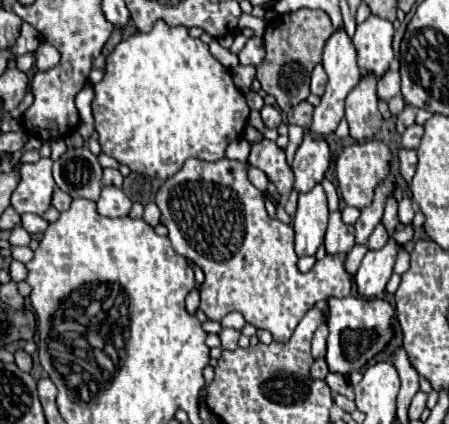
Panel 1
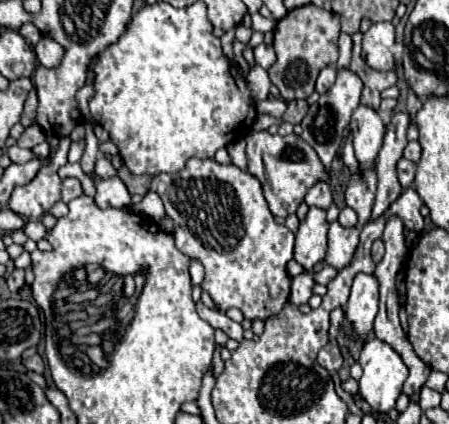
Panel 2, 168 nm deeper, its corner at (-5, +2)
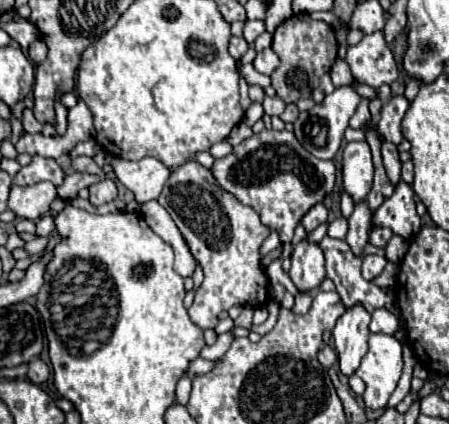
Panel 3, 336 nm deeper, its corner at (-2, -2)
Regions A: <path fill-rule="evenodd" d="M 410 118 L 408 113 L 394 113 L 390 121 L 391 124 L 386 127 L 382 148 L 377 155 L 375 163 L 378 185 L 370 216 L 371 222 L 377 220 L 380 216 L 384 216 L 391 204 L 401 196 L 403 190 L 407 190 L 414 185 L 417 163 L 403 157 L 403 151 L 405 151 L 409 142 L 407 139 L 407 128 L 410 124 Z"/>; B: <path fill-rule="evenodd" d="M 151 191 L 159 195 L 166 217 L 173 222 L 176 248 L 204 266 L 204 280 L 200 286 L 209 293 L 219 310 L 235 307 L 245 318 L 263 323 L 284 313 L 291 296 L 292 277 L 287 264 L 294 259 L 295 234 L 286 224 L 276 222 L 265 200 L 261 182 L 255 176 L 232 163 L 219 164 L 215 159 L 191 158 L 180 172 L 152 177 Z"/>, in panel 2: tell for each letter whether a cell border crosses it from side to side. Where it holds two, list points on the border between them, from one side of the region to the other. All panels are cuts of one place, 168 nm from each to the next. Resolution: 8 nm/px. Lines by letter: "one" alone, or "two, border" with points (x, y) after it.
A: two, border (402, 156), (396, 164), (396, 174), (403, 189)
B: one

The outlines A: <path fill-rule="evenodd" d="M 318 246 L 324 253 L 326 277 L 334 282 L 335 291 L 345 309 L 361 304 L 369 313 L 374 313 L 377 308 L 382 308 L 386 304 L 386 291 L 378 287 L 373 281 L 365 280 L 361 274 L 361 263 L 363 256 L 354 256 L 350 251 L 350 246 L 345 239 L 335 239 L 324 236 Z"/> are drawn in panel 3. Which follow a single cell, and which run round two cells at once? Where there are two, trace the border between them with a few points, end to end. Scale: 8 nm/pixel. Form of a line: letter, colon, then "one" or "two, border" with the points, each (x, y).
A: one

